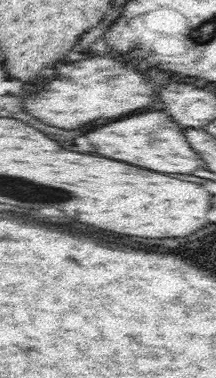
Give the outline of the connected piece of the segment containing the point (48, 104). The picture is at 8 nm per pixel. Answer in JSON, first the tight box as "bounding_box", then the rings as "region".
{"bounding_box":[25,56,155,130],"region":[[[93,56],[87,58],[87,66],[95,68],[95,74],[87,80],[53,80],[41,92],[25,100],[25,108],[35,118],[53,124],[63,130],[75,130],[81,124],[93,122],[97,118],[119,118],[123,114],[133,114],[141,108],[147,108],[155,100],[155,86],[151,80],[111,56]]]}

